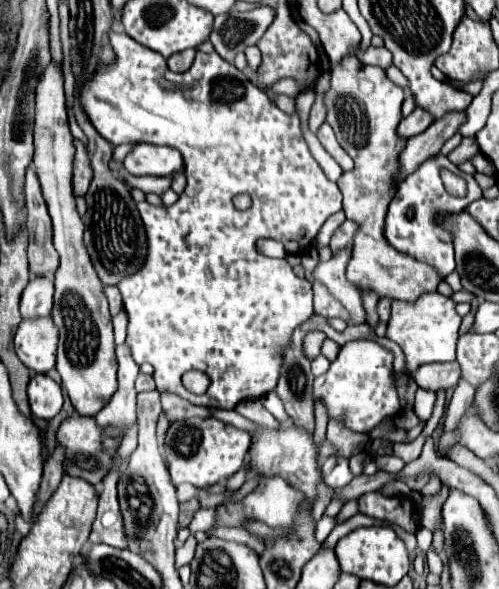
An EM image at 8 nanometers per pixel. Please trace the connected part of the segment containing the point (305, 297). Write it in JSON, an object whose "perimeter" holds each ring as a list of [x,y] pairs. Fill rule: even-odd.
{"perimeter":[[[110,31],[110,43],[112,43],[112,49],[116,53],[116,59],[114,59],[112,67],[100,67],[92,81],[86,81],[86,83],[80,85],[80,99],[82,99],[84,111],[88,113],[92,125],[112,145],[152,143],[152,145],[168,145],[168,147],[178,149],[184,157],[184,173],[186,173],[186,179],[188,179],[184,193],[180,195],[180,199],[172,207],[154,207],[146,201],[138,203],[138,211],[140,211],[140,217],[142,217],[142,223],[144,223],[144,229],[146,229],[146,237],[148,237],[148,255],[146,255],[146,261],[144,261],[142,269],[138,269],[134,275],[124,277],[116,285],[122,293],[124,307],[126,307],[128,317],[130,317],[126,343],[130,345],[132,357],[136,359],[138,365],[140,363],[150,363],[154,367],[154,381],[156,381],[158,391],[178,395],[182,399],[188,399],[194,405],[204,405],[204,407],[214,407],[214,409],[234,409],[244,399],[256,399],[256,397],[262,397],[262,395],[274,391],[274,387],[278,385],[278,377],[280,377],[282,351],[288,345],[288,341],[292,337],[292,331],[314,313],[314,309],[312,309],[312,285],[306,279],[296,277],[288,261],[274,261],[266,255],[260,255],[256,251],[256,241],[262,239],[262,237],[276,239],[276,241],[286,245],[288,253],[302,253],[304,249],[308,249],[310,247],[310,235],[316,235],[316,231],[318,231],[318,203],[334,203],[334,187],[338,187],[338,185],[330,183],[326,179],[326,175],[322,173],[320,165],[312,159],[312,155],[308,151],[308,145],[302,139],[298,113],[286,115],[284,111],[280,111],[260,87],[252,85],[240,69],[236,69],[232,63],[224,61],[218,53],[206,55],[206,53],[198,51],[196,59],[194,59],[194,65],[188,71],[172,73],[166,65],[166,59],[160,53],[136,43],[126,33]],[[158,79],[178,81],[178,83],[188,85],[192,89],[190,91],[162,91],[162,87],[158,85]],[[238,193],[250,193],[250,197],[252,197],[252,207],[250,209],[238,211],[232,205],[232,197],[238,195]],[[190,369],[204,371],[212,379],[206,395],[194,395],[182,385],[182,375]]]}

